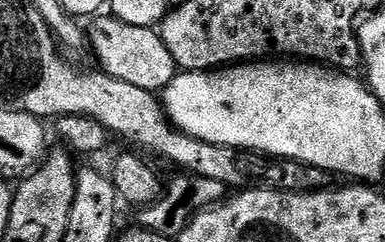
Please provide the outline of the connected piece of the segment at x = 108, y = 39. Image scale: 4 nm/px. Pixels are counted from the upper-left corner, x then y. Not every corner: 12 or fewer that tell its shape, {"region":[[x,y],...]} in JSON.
{"region":[[98,16],[88,46],[103,71],[161,92],[174,79],[157,29]]}

